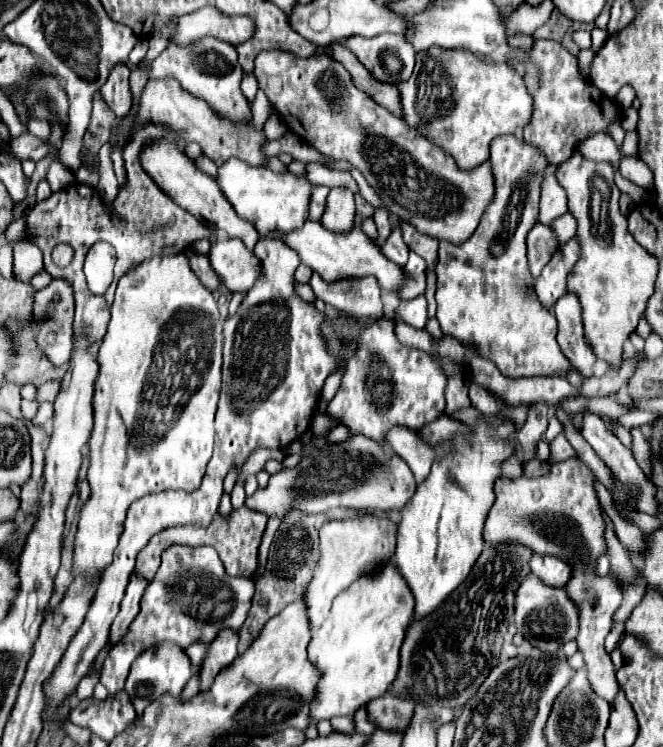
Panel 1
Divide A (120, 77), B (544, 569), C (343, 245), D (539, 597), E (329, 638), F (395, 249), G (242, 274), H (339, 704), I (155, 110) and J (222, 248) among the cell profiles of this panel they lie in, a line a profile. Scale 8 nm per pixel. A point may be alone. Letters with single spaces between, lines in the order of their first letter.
A
B
C
D
E H
F
G J
I

